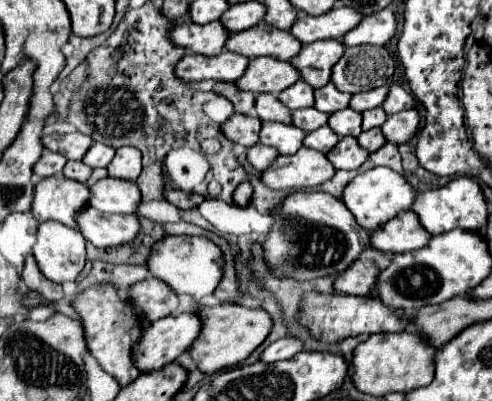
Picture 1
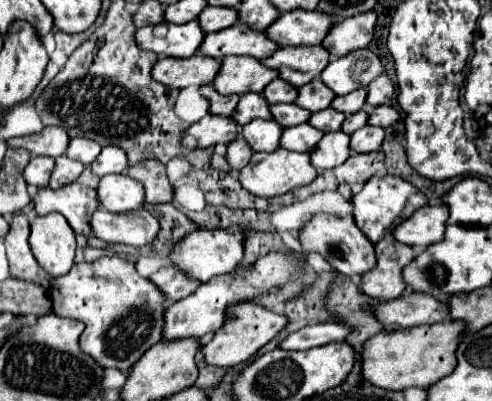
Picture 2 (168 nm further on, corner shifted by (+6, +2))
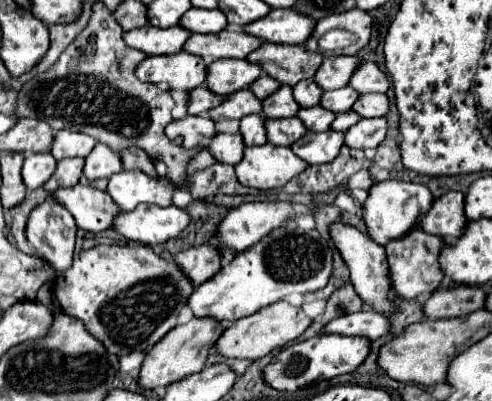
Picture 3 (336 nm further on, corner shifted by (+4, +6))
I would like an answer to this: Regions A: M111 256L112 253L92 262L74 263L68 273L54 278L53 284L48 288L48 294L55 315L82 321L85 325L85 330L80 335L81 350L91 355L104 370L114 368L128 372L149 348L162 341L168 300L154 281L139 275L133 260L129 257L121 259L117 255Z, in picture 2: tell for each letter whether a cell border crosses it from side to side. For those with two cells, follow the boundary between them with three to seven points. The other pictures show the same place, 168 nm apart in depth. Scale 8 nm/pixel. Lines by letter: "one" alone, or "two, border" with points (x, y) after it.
A: one

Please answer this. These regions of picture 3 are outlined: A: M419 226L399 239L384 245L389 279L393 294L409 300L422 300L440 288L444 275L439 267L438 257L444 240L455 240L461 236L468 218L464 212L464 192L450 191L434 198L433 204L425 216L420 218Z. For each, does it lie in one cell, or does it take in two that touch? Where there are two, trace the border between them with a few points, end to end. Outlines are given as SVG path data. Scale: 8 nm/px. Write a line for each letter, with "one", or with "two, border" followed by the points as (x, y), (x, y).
A: two, border (417, 227), (425, 232), (436, 234), (443, 240)

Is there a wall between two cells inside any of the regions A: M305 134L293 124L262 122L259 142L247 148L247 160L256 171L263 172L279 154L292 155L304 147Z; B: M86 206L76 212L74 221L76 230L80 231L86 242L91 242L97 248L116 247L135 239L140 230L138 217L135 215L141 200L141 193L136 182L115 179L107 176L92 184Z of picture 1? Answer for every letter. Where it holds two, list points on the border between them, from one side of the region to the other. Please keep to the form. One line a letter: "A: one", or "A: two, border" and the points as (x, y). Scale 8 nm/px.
A: two, border (259, 142), (272, 146), (279, 153)
B: two, border (86, 206), (92, 206), (104, 212), (134, 214)

